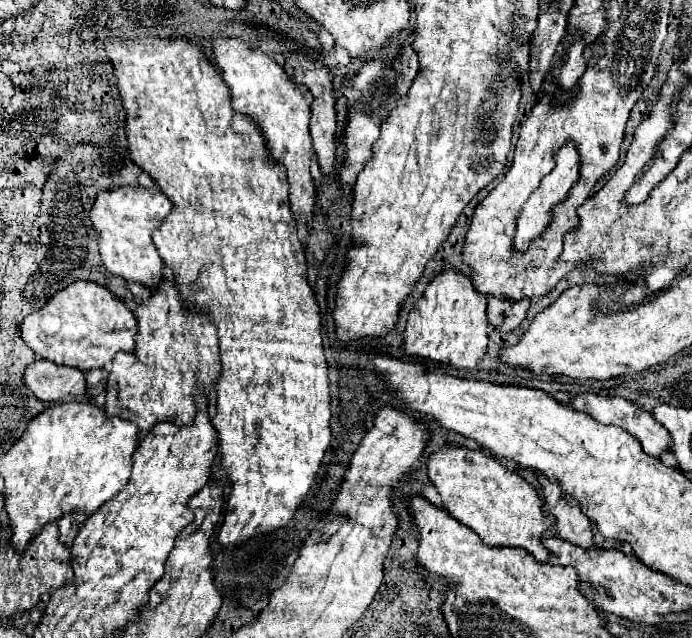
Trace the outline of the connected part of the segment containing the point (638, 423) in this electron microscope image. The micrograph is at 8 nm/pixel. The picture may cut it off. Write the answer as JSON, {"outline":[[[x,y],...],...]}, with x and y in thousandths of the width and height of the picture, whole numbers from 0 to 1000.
{"outline":[[[847,616],[847,619],[824,622],[824,635],[827,635],[829,641],[835,641],[835,644],[850,647],[850,650],[858,654],[864,663],[893,666],[893,669],[899,669],[902,676],[913,679],[913,682],[925,691],[928,704],[931,704],[936,713],[948,716],[948,719],[954,719],[957,710],[968,710],[968,707],[971,707],[971,685],[968,685],[965,676],[960,676],[960,669],[942,654],[942,647],[928,644],[925,638],[919,638],[916,632],[910,632],[910,629],[899,625],[899,622],[867,622],[867,619]]]}

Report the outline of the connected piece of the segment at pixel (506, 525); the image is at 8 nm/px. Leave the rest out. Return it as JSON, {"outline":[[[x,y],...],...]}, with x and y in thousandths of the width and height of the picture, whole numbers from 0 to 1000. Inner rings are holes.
{"outline":[[[642,701],[621,713],[618,748],[650,807],[679,826],[702,854],[751,857],[760,867],[769,867],[780,882],[795,879],[798,867],[783,854],[783,842],[789,832],[801,829],[803,817],[786,804],[786,785],[749,741],[734,738],[694,704],[682,707],[673,701]]]}

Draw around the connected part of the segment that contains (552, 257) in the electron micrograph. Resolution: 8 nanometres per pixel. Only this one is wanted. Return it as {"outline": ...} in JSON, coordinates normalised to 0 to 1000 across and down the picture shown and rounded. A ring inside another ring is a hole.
{"outline":[[[879,49],[870,52],[861,67],[847,74],[844,92],[850,99],[850,108],[838,124],[838,146],[812,168],[798,165],[798,146],[786,146],[786,152],[780,152],[751,202],[734,271],[685,328],[668,384],[668,409],[682,418],[682,444],[699,466],[711,462],[740,472],[751,472],[757,466],[783,466],[795,459],[818,431],[818,418],[806,406],[812,397],[812,375],[835,353],[832,328],[853,309],[861,284],[893,255],[910,171],[928,152],[928,143],[945,118],[945,105],[890,111],[890,74],[884,74]],[[821,218],[827,218],[838,237],[838,281],[824,296],[821,312],[801,324],[798,350],[792,353],[792,359],[775,375],[775,381],[766,384],[760,400],[749,400],[740,381],[751,324],[777,293],[780,281],[801,265],[801,243]]]}

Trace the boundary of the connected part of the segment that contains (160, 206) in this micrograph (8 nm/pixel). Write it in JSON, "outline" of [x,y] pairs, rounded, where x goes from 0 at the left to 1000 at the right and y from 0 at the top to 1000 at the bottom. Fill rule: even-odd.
{"outline":[[[176,290],[142,303],[130,328],[130,346],[136,362],[145,368],[142,390],[150,418],[165,431],[179,434],[182,440],[197,440],[211,450],[225,450],[237,431],[234,431],[234,406],[220,381],[220,362],[234,350],[234,343],[246,331],[249,331],[249,315],[240,312],[240,306],[225,293],[208,296],[208,293]]]}

